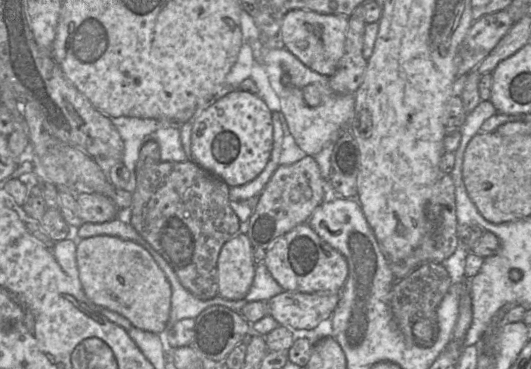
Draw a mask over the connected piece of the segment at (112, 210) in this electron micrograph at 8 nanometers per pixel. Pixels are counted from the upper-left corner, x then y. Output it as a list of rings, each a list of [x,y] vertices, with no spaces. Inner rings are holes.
[[[74,193],[80,217],[87,223],[103,223],[118,217],[120,209],[112,199],[97,193]]]

